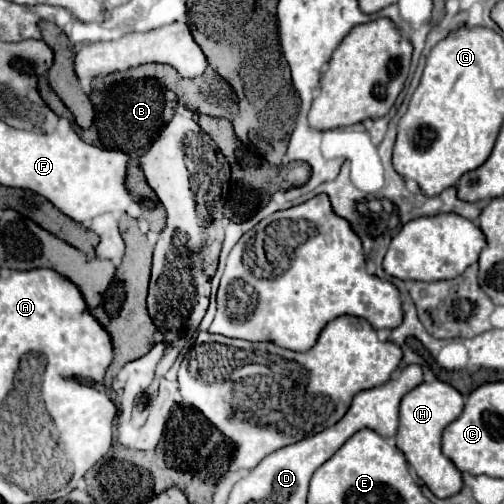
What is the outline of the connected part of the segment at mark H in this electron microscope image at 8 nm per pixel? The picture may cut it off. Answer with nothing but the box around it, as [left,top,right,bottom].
[395,381,463,499]

